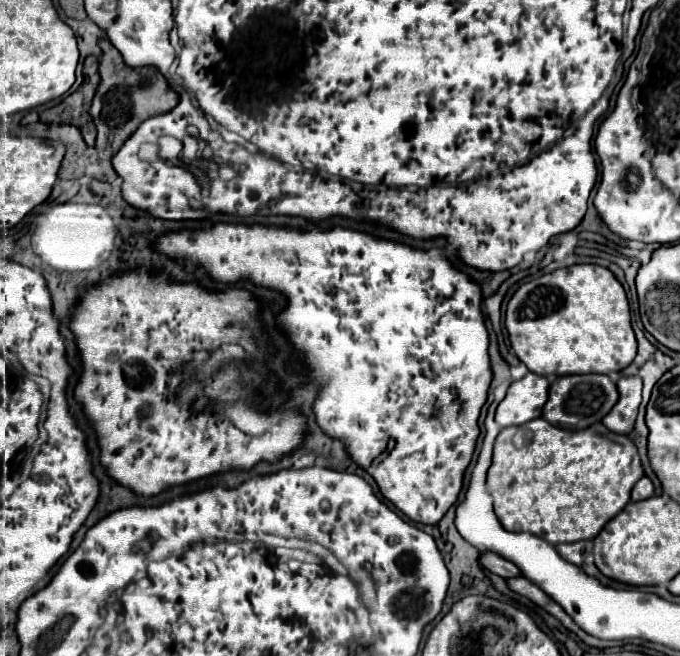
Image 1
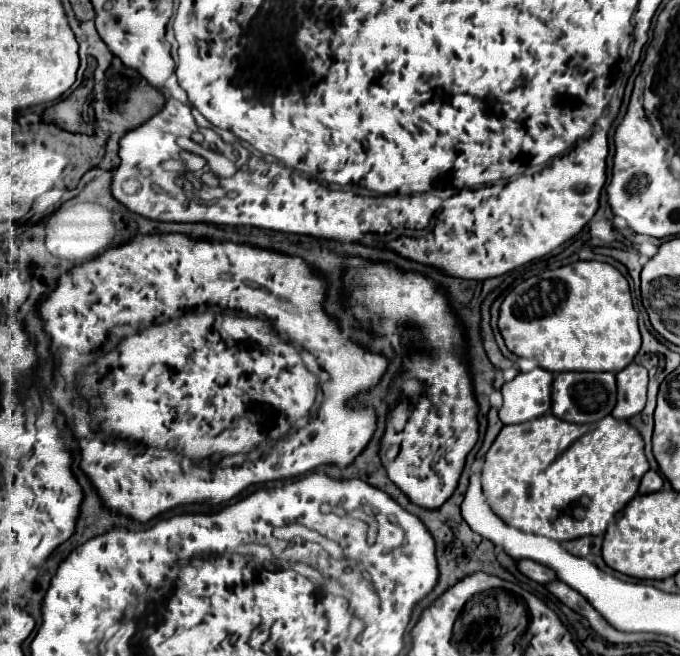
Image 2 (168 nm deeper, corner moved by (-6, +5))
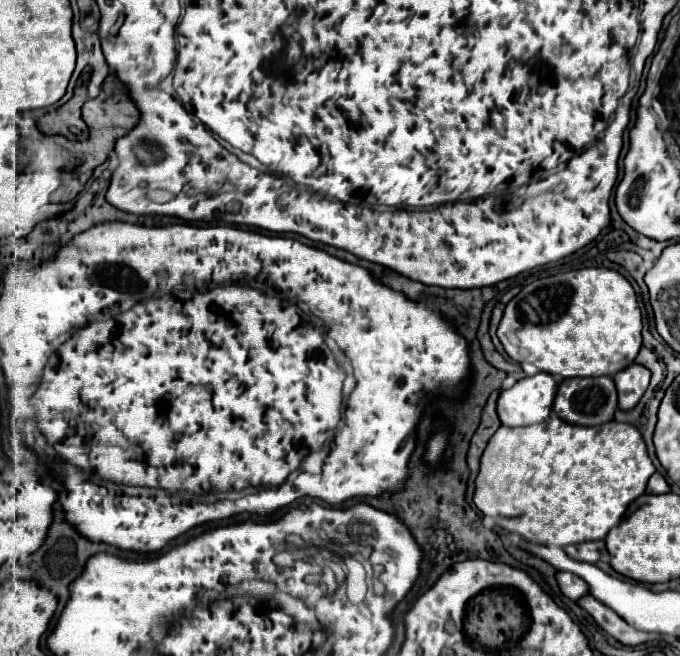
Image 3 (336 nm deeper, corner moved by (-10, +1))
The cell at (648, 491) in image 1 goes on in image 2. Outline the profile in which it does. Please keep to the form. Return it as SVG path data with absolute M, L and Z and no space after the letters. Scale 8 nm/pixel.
M649 470L643 478L641 478L641 486L639 486L639 494L649 494L649 492L657 492L663 486L663 480L657 472Z

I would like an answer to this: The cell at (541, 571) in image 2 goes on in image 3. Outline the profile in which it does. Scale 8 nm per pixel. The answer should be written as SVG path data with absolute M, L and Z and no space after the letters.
M557 572L555 580L557 580L557 586L561 588L561 592L571 600L577 600L577 598L585 596L587 590L589 590L587 584L571 572Z

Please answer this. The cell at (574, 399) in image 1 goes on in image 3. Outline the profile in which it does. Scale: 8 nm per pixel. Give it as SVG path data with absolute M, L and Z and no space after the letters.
M599 376L599 378L569 378L563 380L555 402L553 402L555 414L569 422L569 424L579 424L579 426L599 426L605 422L613 420L613 414L617 410L617 390L615 382L609 376Z

